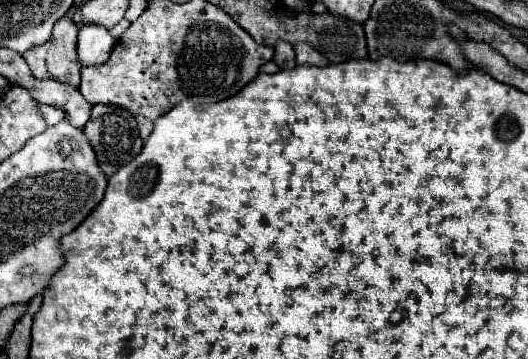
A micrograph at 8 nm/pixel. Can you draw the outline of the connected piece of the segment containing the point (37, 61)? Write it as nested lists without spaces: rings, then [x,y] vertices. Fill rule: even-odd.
[[[71,17],[57,21],[51,39],[23,53],[35,79],[55,79],[71,85],[81,81],[81,63],[77,61],[77,25]]]

